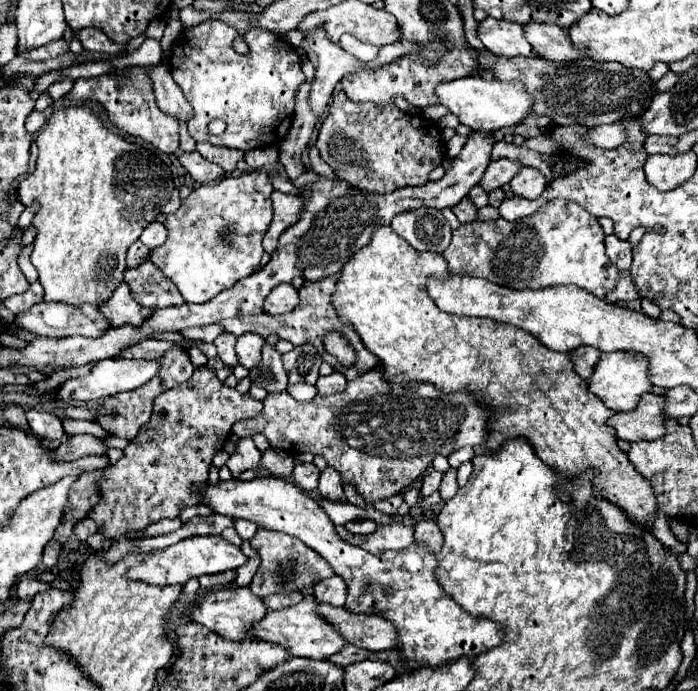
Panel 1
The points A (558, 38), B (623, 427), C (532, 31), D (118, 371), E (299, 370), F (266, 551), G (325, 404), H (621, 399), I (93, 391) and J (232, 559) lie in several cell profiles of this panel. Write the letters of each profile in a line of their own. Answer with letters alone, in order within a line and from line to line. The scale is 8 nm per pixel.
A C
B
D I
E
F
G
H
J

